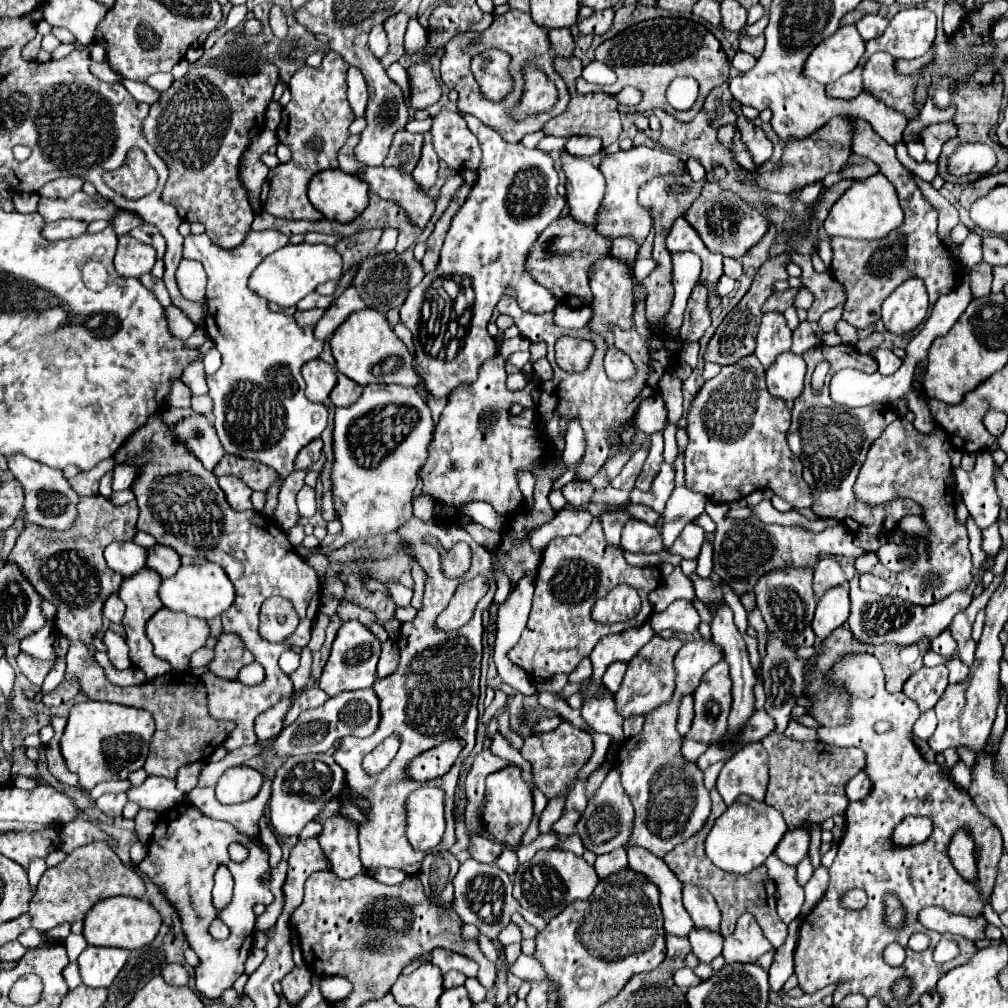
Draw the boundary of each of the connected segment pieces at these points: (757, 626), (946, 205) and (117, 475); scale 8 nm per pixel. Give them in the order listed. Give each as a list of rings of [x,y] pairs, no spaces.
[[[755,607],[754,610],[748,614],[748,623],[757,632],[758,650],[762,662],[766,655],[766,642],[768,636],[766,633],[766,624],[762,618],[761,612],[757,607]]]
[[[913,174],[915,182],[920,186],[920,190],[926,190],[926,198],[932,200],[932,206],[938,208],[938,214],[940,214],[940,222],[938,222],[938,236],[942,238],[942,242],[946,244],[946,238],[950,234],[950,230],[958,224],[958,210],[938,194],[938,190],[934,190],[932,184],[926,184],[922,182],[918,176]]]
[[[132,462],[120,464],[114,468],[114,480],[112,480],[112,490],[126,490],[132,486],[136,478],[136,468],[132,466]]]

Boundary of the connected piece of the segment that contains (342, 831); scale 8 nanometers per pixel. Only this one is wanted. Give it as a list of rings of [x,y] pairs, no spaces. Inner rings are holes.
[[[334,798],[324,808],[324,814],[318,814],[316,820],[322,822],[324,830],[320,834],[320,846],[330,860],[330,868],[338,878],[352,878],[362,872],[358,858],[356,842],[356,824],[344,816],[338,816],[340,802]]]

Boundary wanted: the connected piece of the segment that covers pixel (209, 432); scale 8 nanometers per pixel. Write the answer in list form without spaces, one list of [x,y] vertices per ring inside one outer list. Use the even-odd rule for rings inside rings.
[[[194,412],[190,418],[172,426],[172,432],[184,442],[184,446],[188,446],[188,450],[192,450],[192,454],[204,462],[208,470],[214,470],[214,466],[226,454],[212,422],[202,414]]]

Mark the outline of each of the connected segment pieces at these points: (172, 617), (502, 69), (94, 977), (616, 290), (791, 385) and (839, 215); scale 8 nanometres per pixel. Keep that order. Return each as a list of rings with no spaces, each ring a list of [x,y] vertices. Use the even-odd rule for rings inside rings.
[[[160,608],[146,622],[146,636],[158,658],[170,662],[174,670],[184,670],[190,654],[206,644],[208,624],[196,616]]]
[[[486,50],[472,58],[472,74],[486,100],[500,102],[512,92],[514,78],[508,74],[508,66],[510,56],[502,50]]]
[[[86,946],[78,958],[80,976],[86,986],[108,988],[128,958],[128,950]]]
[[[604,256],[600,258],[592,270],[590,270],[590,288],[594,294],[594,302],[592,302],[592,310],[594,316],[590,320],[590,326],[600,332],[600,334],[608,334],[612,332],[612,328],[622,328],[629,330],[633,325],[634,300],[632,300],[632,272],[630,272],[630,264],[614,258],[614,256]]]
[[[784,352],[766,370],[766,386],[776,398],[792,402],[802,394],[806,374],[806,362],[794,352]]]
[[[876,174],[868,180],[854,182],[830,208],[828,218],[824,220],[824,230],[828,236],[846,236],[846,238],[862,238],[862,240],[880,240],[894,228],[902,224],[902,208],[898,204],[898,196],[894,186],[884,178],[884,174]]]

